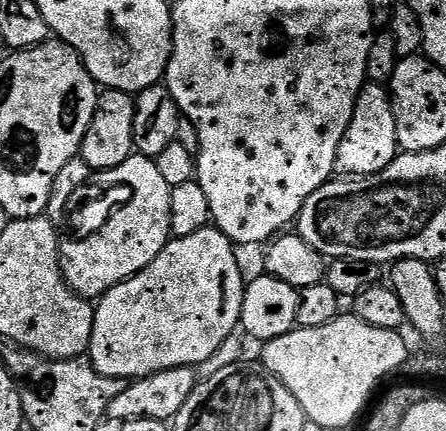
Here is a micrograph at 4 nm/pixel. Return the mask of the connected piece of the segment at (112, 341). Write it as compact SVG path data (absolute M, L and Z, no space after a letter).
M215 226L198 230L198 234L177 236L169 239L168 244L162 250L162 254L158 254L158 258L154 258L154 262L150 262L150 266L146 266L146 270L142 270L134 278L130 278L118 286L114 286L110 291L99 297L98 303L95 305L96 317L94 318L94 334L92 335L92 346L90 349L92 364L104 376L113 376L114 378L131 381L133 378L153 376L178 366L196 368L201 366L200 364L206 363L231 338L232 331L237 331L240 328L240 311L244 301L246 276L240 273L240 264L236 261L235 251L237 252L237 249L234 247L232 240L226 238L226 234L222 234L219 228Z

